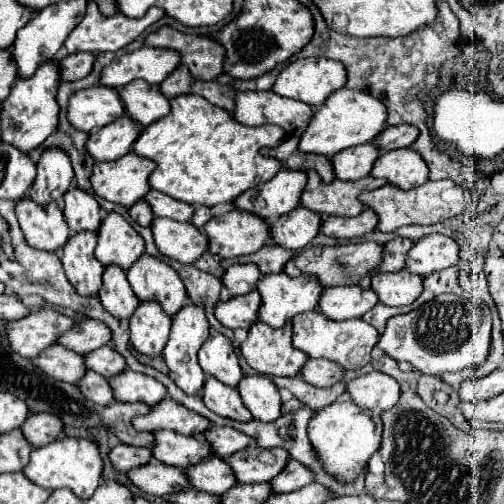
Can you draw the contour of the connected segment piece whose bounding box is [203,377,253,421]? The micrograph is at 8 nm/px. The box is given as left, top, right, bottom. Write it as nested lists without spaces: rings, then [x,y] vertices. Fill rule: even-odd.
[[[207,377],[205,385],[203,385],[203,401],[213,413],[217,413],[221,417],[229,417],[235,421],[251,421],[253,419],[249,409],[243,405],[237,389],[231,389],[229,385],[215,381],[215,377]]]

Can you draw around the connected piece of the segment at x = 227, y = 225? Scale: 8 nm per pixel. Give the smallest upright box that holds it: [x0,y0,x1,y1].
[203,209,271,259]

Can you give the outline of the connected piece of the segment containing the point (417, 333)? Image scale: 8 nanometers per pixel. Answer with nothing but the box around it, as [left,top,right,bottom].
[377,293,491,375]

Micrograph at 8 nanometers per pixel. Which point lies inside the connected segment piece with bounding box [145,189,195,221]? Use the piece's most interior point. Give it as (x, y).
(163, 206)

